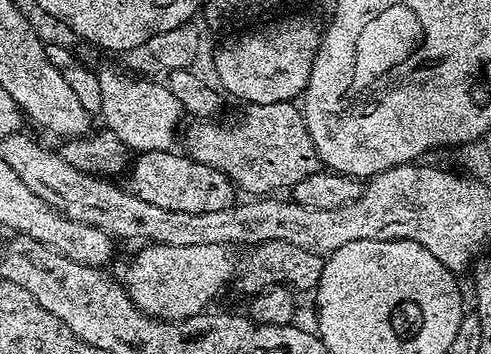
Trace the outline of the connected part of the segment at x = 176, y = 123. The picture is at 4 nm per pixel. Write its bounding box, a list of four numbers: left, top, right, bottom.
[96,67,182,152]

